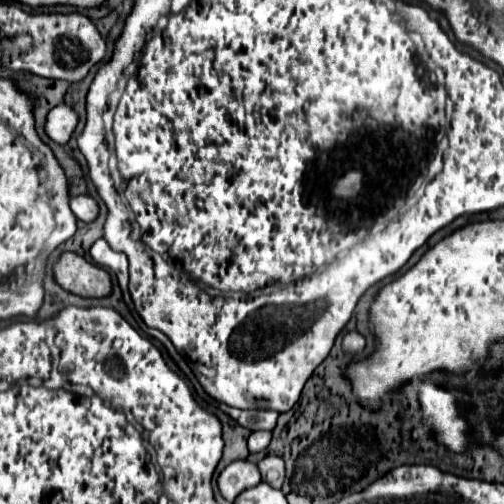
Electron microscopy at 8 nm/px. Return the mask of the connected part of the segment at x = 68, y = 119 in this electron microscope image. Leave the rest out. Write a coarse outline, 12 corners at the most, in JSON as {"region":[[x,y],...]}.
{"region":[[69,105],[47,113],[45,133],[65,145],[77,125]]}

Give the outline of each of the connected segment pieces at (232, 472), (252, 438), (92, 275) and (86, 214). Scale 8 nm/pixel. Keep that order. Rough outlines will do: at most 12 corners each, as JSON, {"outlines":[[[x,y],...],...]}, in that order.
{"outlines":[[[233,461],[217,477],[219,493],[231,503],[261,483],[249,461]],[[253,431],[249,435],[249,453],[267,449],[271,431]],[[71,251],[53,263],[65,291],[111,293],[109,273]],[[75,195],[69,207],[75,217],[91,223],[99,213],[95,199]]]}

